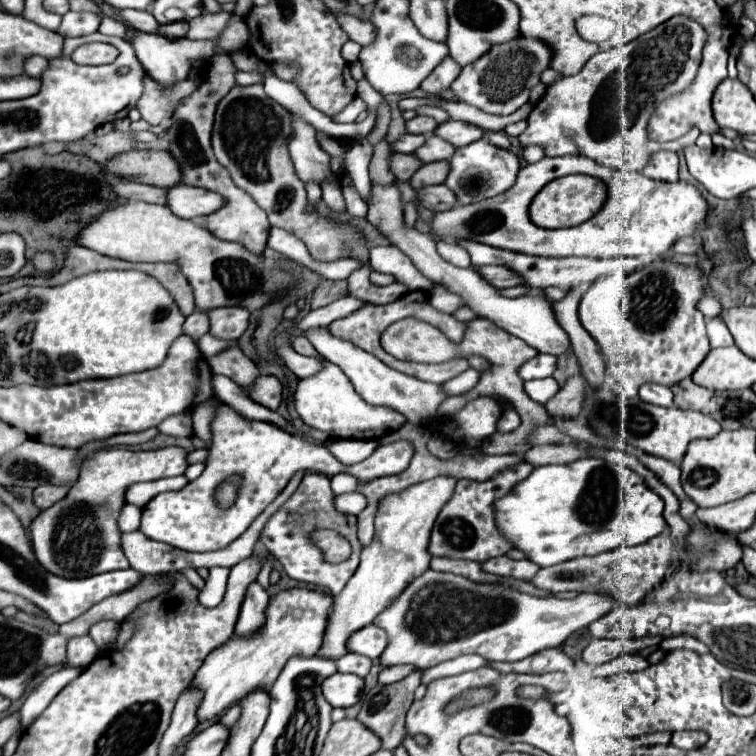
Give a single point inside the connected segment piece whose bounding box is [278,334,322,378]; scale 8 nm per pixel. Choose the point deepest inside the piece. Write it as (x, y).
(303, 366)

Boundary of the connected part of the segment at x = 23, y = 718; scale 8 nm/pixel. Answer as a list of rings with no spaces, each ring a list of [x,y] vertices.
[[[62,668],[56,674],[48,676],[36,690],[32,690],[32,694],[26,698],[24,706],[20,708],[20,724],[22,730],[26,730],[42,712],[44,708],[52,702],[52,698],[68,684],[68,680],[76,678],[82,670],[80,668]]]

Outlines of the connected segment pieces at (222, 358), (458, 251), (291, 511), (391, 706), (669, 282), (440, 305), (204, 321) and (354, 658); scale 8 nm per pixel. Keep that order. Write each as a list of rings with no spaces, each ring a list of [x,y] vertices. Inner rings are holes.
[[[226,350],[224,354],[210,358],[208,364],[214,374],[224,374],[242,388],[252,386],[254,380],[260,376],[256,364],[250,358],[246,358],[240,350]]]
[[[440,240],[440,242],[438,242],[438,254],[440,254],[446,262],[450,262],[450,264],[454,264],[454,266],[458,266],[458,268],[468,268],[468,266],[470,266],[468,252],[462,250],[460,246],[456,246],[456,242],[452,242],[452,240]]]
[[[306,474],[298,486],[298,490],[292,494],[292,498],[282,506],[280,512],[276,512],[270,520],[268,526],[262,530],[259,540],[266,544],[268,552],[276,554],[278,562],[284,566],[284,572],[300,582],[314,584],[326,588],[332,596],[340,594],[340,590],[346,586],[350,576],[356,572],[358,562],[360,562],[360,542],[356,538],[356,524],[348,524],[348,516],[340,514],[332,506],[334,492],[330,488],[330,480],[322,474]],[[316,530],[338,530],[352,546],[352,556],[344,560],[342,564],[330,564],[324,560],[324,554],[320,548],[312,542],[312,532]]]
[[[414,670],[400,682],[394,682],[394,684],[388,684],[388,686],[378,684],[368,694],[364,694],[362,710],[358,714],[358,720],[380,738],[384,750],[396,750],[402,744],[402,740],[406,738],[404,716],[406,716],[408,706],[414,700],[414,690],[420,686],[420,678],[422,678],[422,670]]]
[[[664,258],[648,262],[638,274],[626,278],[612,274],[588,288],[578,308],[580,322],[600,346],[606,346],[610,374],[616,384],[626,386],[626,400],[634,398],[646,382],[678,384],[706,358],[710,350],[708,336],[704,334],[706,322],[696,310],[696,302],[702,296],[708,296],[708,280],[698,270],[680,270],[664,262]]]
[[[434,284],[434,288],[432,288],[432,306],[434,306],[436,310],[440,310],[440,312],[452,314],[452,312],[456,312],[458,308],[462,308],[464,302],[462,302],[462,298],[460,298],[458,294],[452,294],[446,286]]]
[[[192,312],[186,322],[184,322],[184,334],[188,334],[190,338],[198,340],[202,334],[206,334],[210,330],[210,320],[208,320],[208,314],[206,312]]]
[[[350,652],[350,654],[342,656],[340,660],[336,660],[336,666],[338,666],[338,672],[348,672],[348,674],[356,674],[356,676],[364,678],[372,668],[372,660],[368,656]]]

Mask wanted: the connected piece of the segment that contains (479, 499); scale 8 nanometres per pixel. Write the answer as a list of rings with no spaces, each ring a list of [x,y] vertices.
[[[520,464],[506,472],[500,472],[492,480],[476,482],[476,480],[458,480],[456,492],[450,498],[450,502],[440,510],[438,520],[432,530],[430,538],[430,554],[432,556],[448,556],[448,558],[464,558],[464,560],[476,560],[484,562],[492,556],[502,556],[508,550],[512,550],[512,544],[508,538],[496,528],[494,520],[494,502],[502,496],[506,496],[518,482],[522,482],[534,466]]]

